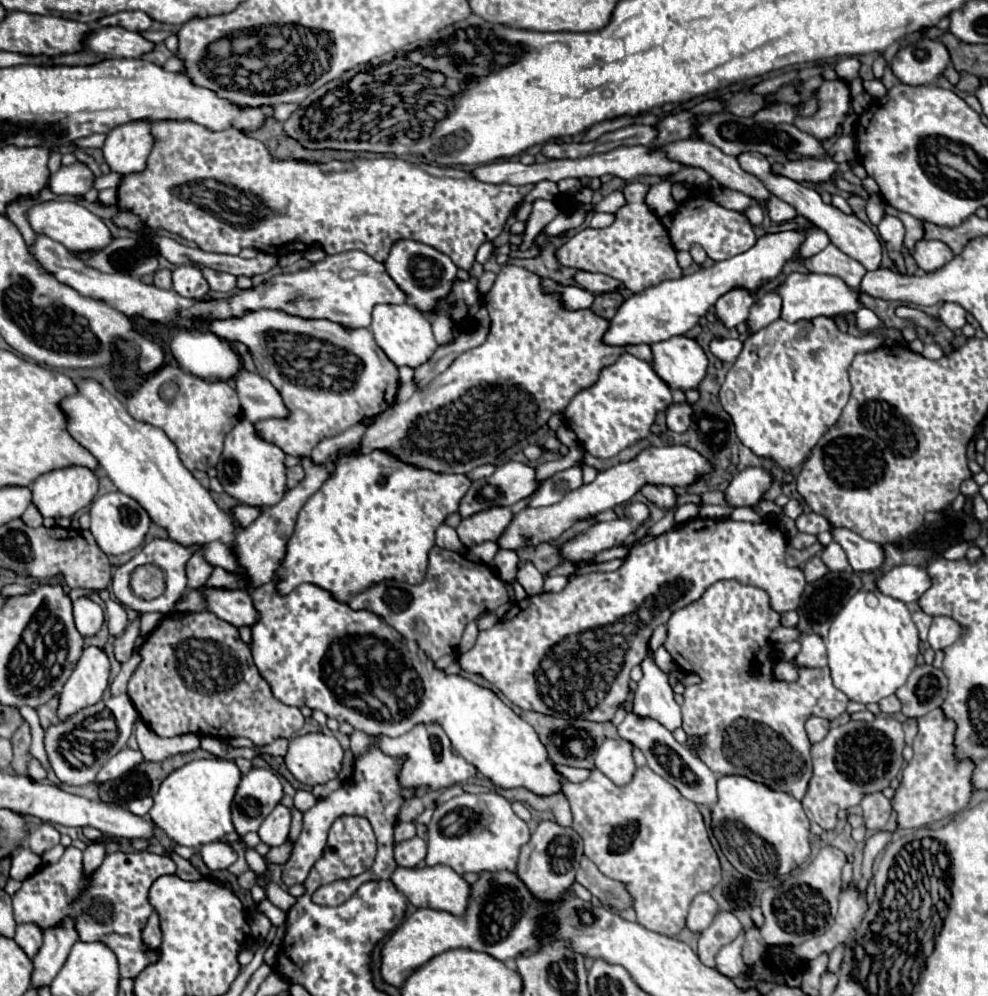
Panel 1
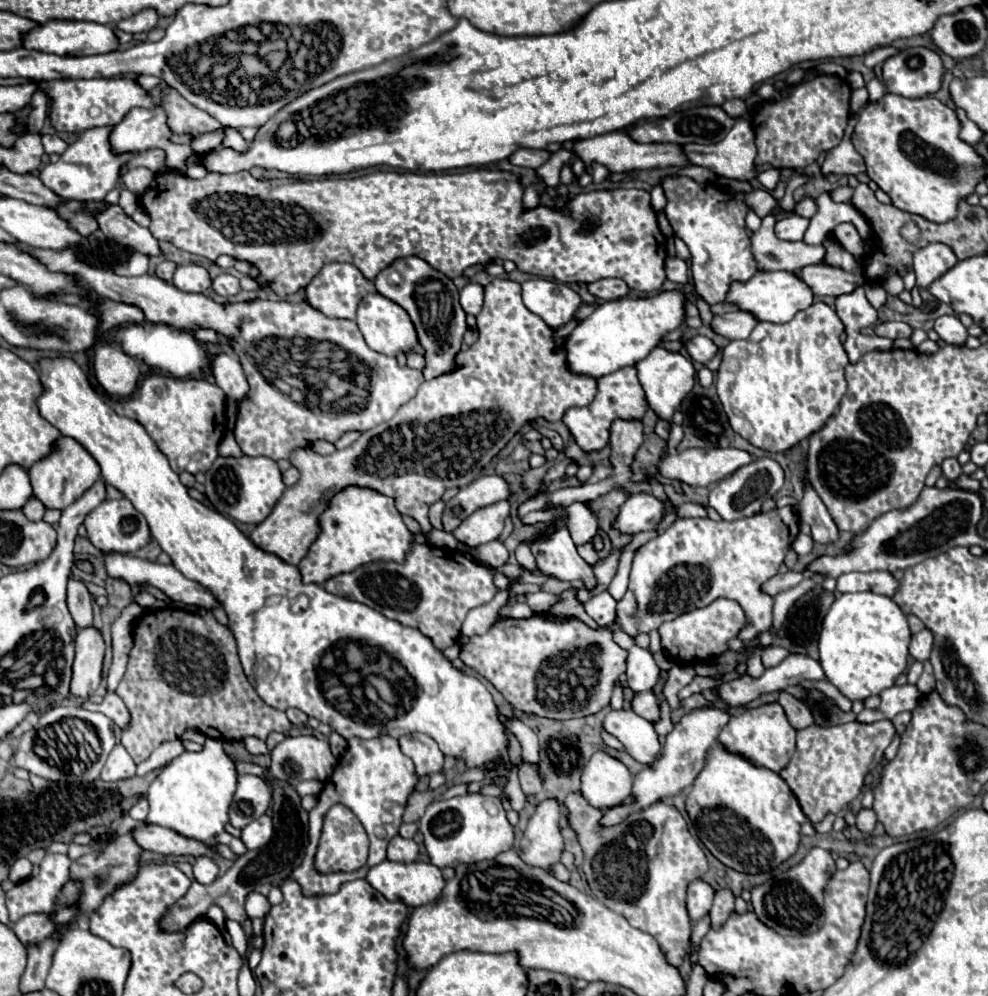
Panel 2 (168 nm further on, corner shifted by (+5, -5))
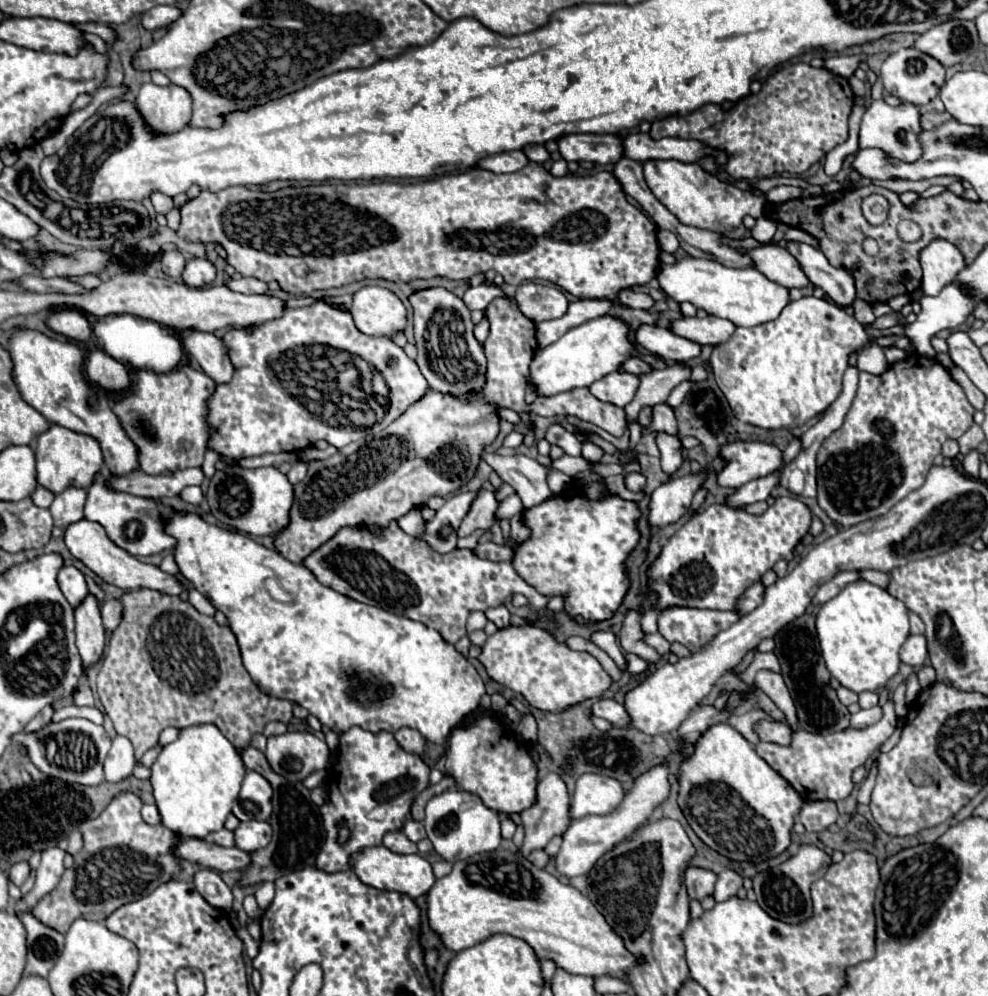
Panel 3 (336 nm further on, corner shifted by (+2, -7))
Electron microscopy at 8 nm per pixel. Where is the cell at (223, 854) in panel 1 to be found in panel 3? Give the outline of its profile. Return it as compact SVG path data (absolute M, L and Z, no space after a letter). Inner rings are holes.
M201 869L195 873L193 883L207 903L211 903L217 909L231 911L231 903L233 903L231 889L225 885L225 881L221 879L221 875L217 871Z

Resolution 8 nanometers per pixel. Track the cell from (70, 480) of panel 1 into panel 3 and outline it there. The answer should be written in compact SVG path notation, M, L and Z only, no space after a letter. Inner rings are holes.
M51 423L51 427L37 437L35 457L37 457L37 481L39 481L39 485L47 487L55 495L65 491L71 485L87 489L93 483L95 473L103 465L101 447L99 447L99 441L95 437L75 433L71 429L55 425L55 423Z

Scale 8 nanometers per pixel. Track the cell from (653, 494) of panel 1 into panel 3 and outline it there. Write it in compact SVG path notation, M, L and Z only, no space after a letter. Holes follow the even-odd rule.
M675 363L675 365L665 367L661 371L651 371L651 373L639 375L641 385L637 389L637 395L625 407L627 419L635 421L639 409L645 407L645 405L665 403L667 397L669 397L669 393L673 391L673 387L677 387L681 381L689 379L689 375L691 375L691 367L683 365L683 363Z

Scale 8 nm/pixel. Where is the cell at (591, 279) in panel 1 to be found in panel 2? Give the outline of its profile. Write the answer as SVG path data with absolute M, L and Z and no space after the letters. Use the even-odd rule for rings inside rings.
M598 279L596 283L590 283L588 285L588 291L594 297L604 299L604 301L620 299L620 297L626 297L630 293L628 285L622 279Z

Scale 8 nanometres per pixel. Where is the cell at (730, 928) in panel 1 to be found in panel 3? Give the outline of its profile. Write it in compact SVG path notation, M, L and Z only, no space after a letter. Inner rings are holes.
M723 869L715 883L715 891L713 891L715 901L725 901L725 899L733 897L741 885L743 885L743 877L737 871Z

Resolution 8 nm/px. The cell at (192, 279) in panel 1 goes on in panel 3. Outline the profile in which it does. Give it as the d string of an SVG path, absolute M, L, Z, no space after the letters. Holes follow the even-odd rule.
M191 259L187 261L187 267L183 271L183 281L189 287L211 287L211 283L215 281L215 265L209 259Z

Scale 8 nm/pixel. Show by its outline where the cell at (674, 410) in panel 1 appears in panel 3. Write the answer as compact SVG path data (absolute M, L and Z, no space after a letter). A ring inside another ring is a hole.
M659 433L657 435L657 445L659 445L659 451L661 451L661 469L667 475L677 473L681 463L683 463L683 453L681 453L679 439L675 435Z

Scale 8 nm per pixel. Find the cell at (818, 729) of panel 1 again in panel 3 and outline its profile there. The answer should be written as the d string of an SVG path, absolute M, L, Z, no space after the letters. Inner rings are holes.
M759 671L755 677L755 687L761 689L789 719L791 727L797 729L797 715L795 715L795 705L791 701L791 695L783 683L781 673L773 673L773 671Z

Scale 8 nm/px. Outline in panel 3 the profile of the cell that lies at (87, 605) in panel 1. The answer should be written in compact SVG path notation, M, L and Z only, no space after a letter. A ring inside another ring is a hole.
M63 565L63 569L57 575L57 583L59 583L65 599L73 607L77 607L85 599L85 595L89 593L83 573L77 567L73 567L73 565Z

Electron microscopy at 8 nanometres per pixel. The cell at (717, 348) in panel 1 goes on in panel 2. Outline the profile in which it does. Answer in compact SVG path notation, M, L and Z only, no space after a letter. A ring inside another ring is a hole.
M696 335L692 337L688 343L688 353L692 357L692 361L698 361L698 363L708 363L716 353L718 353L718 347L712 343L712 339L704 337L704 335Z

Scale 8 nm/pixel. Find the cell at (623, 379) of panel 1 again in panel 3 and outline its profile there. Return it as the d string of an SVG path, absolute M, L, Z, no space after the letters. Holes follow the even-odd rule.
M609 373L607 377L589 385L591 393L597 399L613 403L617 407L625 407L627 403L631 403L637 387L639 387L639 377L631 373Z

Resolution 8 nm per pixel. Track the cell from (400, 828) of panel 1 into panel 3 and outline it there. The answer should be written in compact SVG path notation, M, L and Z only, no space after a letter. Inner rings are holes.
M409 819L409 821L405 823L403 833L405 833L411 841L415 841L415 843L427 837L427 835L425 835L425 827L423 827L423 823L421 823L421 821L415 821L415 819Z

